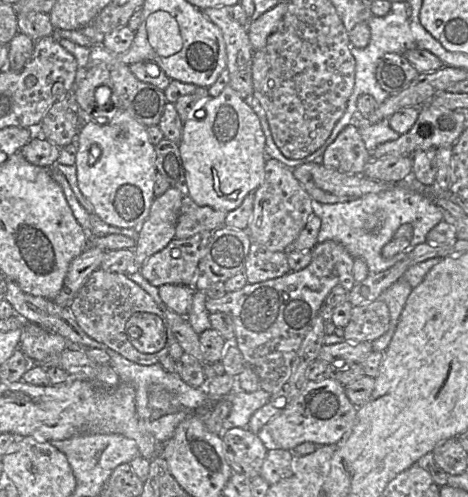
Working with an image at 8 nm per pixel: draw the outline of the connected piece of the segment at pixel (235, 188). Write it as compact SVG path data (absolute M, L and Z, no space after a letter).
M227 85L218 96L210 97L203 109L196 111L195 116L194 112L190 111L188 118L189 119L183 122L182 135L178 143L179 153L185 171L185 192L199 206L209 206L216 210L229 212L237 208L248 194L253 193L263 180L267 156L265 153L265 135L261 128L260 120L245 100L229 85Z

